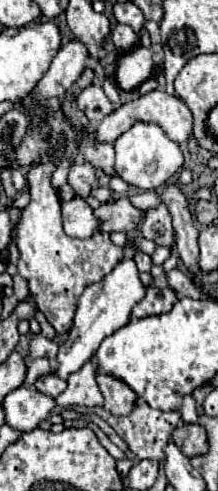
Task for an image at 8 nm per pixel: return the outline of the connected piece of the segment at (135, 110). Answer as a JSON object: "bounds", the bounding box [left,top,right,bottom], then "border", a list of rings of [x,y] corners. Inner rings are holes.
{"bounds":[93,89,193,143],"border":[[[155,89],[151,93],[141,95],[139,99],[133,99],[125,105],[121,105],[119,109],[115,109],[113,113],[109,113],[97,127],[97,131],[93,133],[93,139],[97,143],[115,143],[117,137],[121,133],[125,133],[127,129],[131,129],[135,123],[139,121],[147,121],[147,123],[157,123],[163,127],[163,131],[169,135],[169,139],[173,139],[175,143],[185,143],[193,131],[193,115],[187,107],[187,103],[175,95],[167,95],[163,89]]]}

